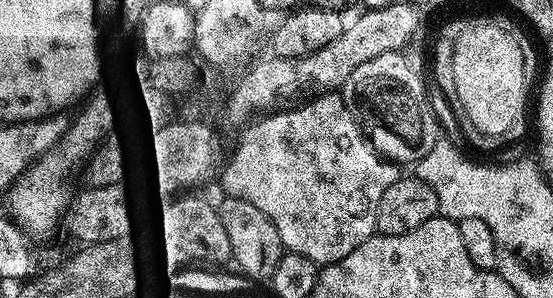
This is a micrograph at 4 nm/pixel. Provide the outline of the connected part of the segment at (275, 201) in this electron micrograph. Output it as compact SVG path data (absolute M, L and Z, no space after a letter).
M337 92L323 94L304 104L273 112L278 114L254 128L253 139L244 144L243 156L225 184L229 198L247 199L263 208L279 228L286 247L314 264L343 260L378 233L377 213L382 213L385 191L391 185L390 163L374 150L350 103L341 96Z

